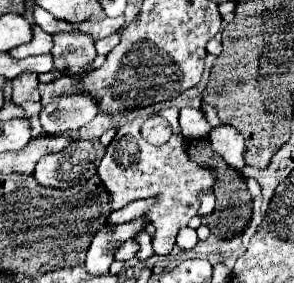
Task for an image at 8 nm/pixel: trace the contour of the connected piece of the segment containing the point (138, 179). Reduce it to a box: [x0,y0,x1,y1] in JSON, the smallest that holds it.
[98,107,214,255]

